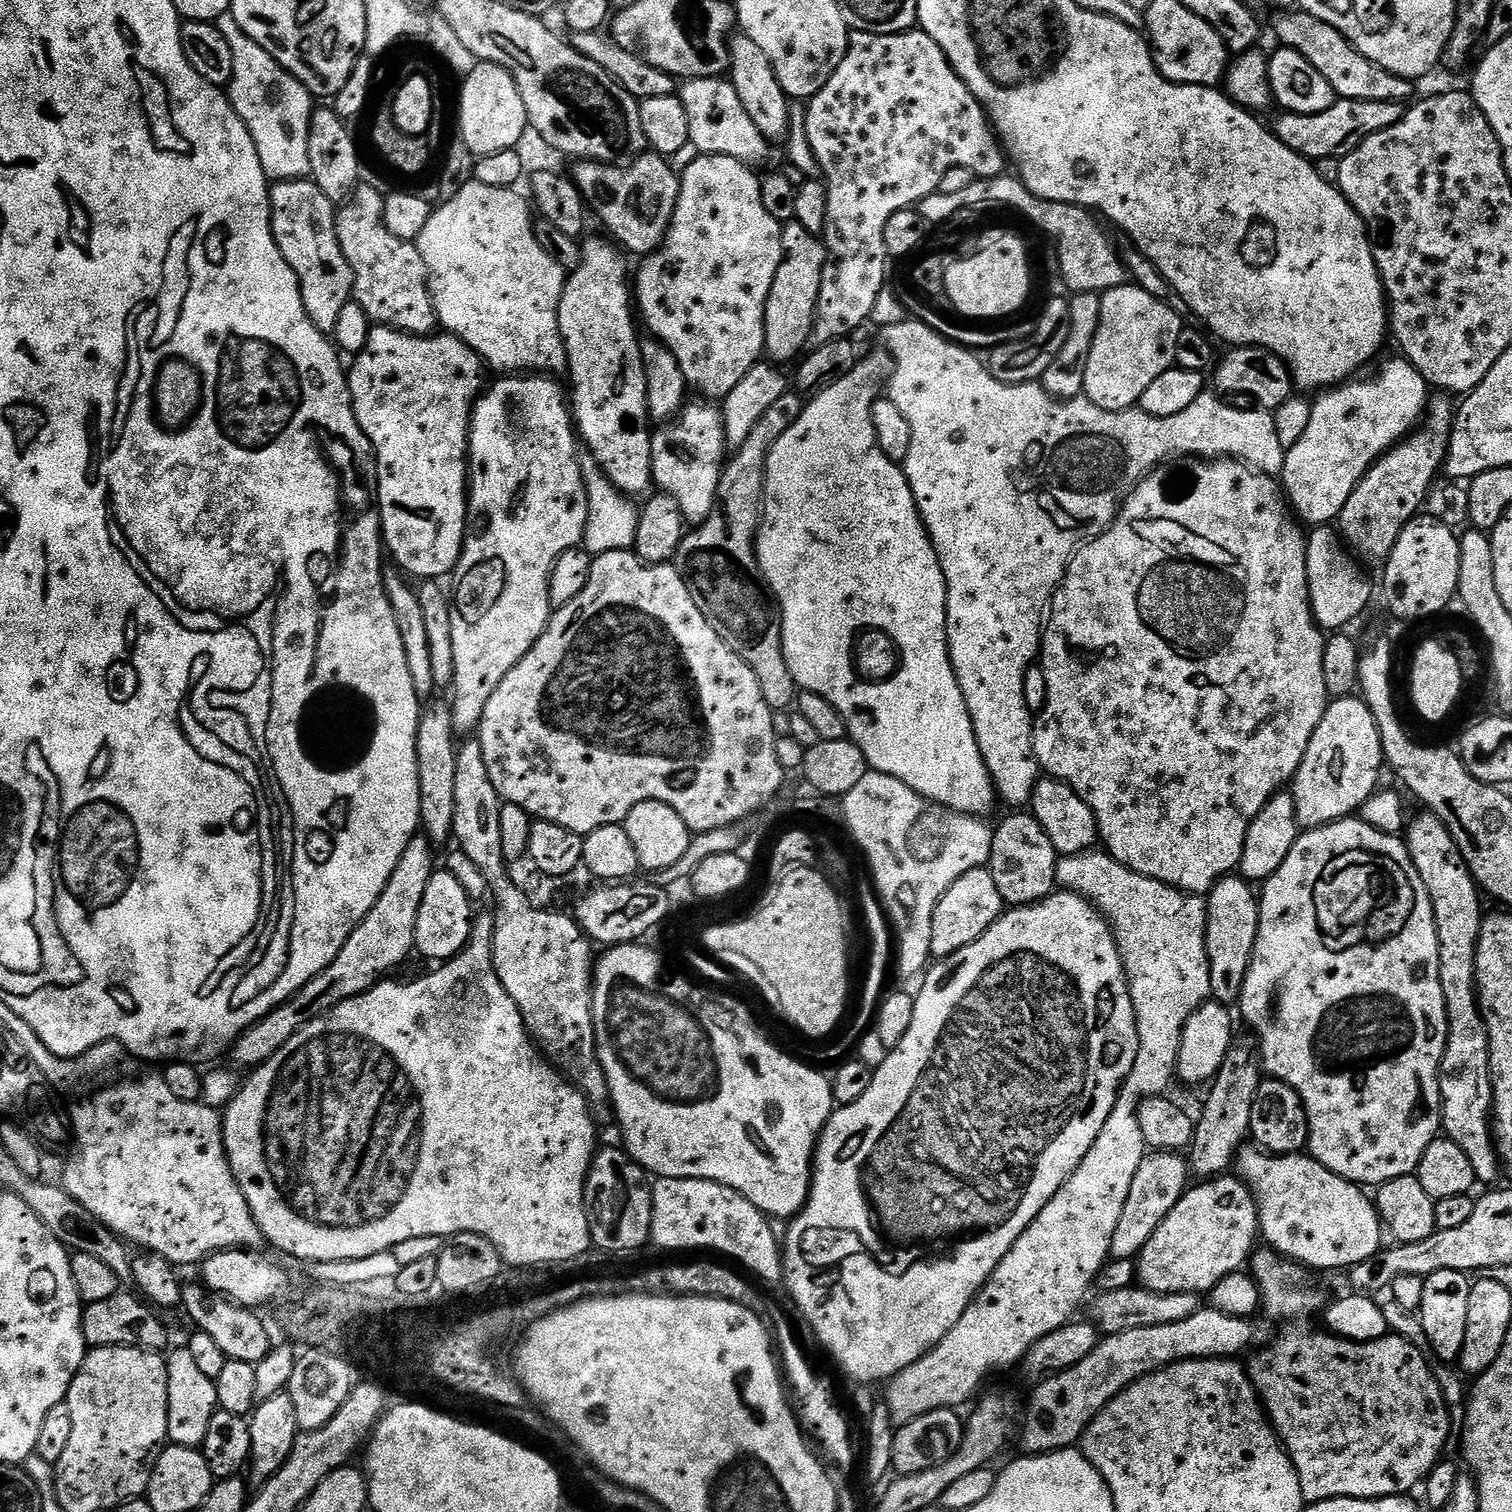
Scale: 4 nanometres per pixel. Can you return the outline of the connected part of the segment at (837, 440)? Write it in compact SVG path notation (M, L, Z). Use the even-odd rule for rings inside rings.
M879 351L870 353L865 360L864 357L857 359L850 374L846 374L829 388L815 393L805 403L794 426L790 426L790 430L786 430L786 434L782 434L782 438L778 438L778 442L774 442L774 446L768 451L768 460L764 464L762 515L760 527L756 529L756 560L760 564L764 582L778 605L782 650L797 689L822 694L822 698L826 698L826 702L830 702L830 706L834 706L834 710L842 714L848 727L847 739L856 744L858 750L862 750L871 771L890 774L898 778L898 782L906 782L906 786L910 786L910 790L914 790L922 798L932 800L952 811L984 818L987 817L987 812L998 804L998 797L996 785L978 750L966 698L958 686L958 678L952 669L952 659L948 657L948 591L942 566L938 562L938 554L934 550L932 540L924 528L916 499L910 490L908 479L904 477L903 467L886 458L886 454L882 454L874 434L874 422L870 422L872 404L881 395L882 385L890 368L887 351Z

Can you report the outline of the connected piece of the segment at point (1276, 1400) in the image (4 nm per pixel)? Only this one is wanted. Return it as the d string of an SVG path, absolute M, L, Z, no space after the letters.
M1288 1324L1284 1328L1284 1333L1277 1338L1273 1344L1268 1344L1256 1357L1252 1360L1252 1365L1247 1365L1246 1371L1248 1373L1248 1379L1252 1381L1252 1386L1256 1390L1257 1397L1272 1425L1276 1430L1277 1436L1280 1438L1280 1443L1284 1445L1284 1449L1288 1452L1288 1456L1292 1459L1292 1465L1294 1470L1298 1470L1298 1482L1302 1486L1302 1498L1308 1504L1317 1504L1320 1500L1333 1500L1334 1498L1358 1498L1359 1500L1377 1500L1383 1496L1402 1496L1411 1493L1411 1488L1421 1483L1427 1477L1428 1473L1431 1472L1435 1464L1441 1459L1442 1453L1440 1451L1444 1448L1444 1443L1448 1440L1448 1431L1452 1428L1452 1420L1448 1417L1448 1404L1444 1401L1444 1392L1440 1389L1440 1384L1436 1381L1436 1376L1434 1373L1428 1369L1428 1364L1424 1361L1424 1356L1411 1344L1408 1340L1403 1340L1400 1336L1395 1336L1395 1334L1389 1334L1383 1336L1380 1340L1375 1340L1369 1344L1356 1344L1353 1340L1342 1340L1339 1336L1334 1336L1329 1334L1327 1331L1319 1330L1320 1332L1311 1332L1304 1324Z

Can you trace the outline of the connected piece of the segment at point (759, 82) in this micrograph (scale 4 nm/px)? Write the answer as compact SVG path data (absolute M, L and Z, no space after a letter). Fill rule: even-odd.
M743 34L731 37L728 45L728 59L730 61L730 81L737 91L738 98L750 114L751 121L758 126L758 130L769 142L783 141L788 134L788 114L790 111L790 97L782 90L778 78L774 74L774 66L770 66L770 58L754 38Z

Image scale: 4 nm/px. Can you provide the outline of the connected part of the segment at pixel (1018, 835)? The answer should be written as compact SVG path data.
M1020 810L1008 814L1000 825L994 828L990 836L992 856L986 867L994 874L994 882L998 885L998 894L1002 894L1005 905L1023 906L1036 904L1057 891L1056 862L1058 853L1046 838L1046 830L1038 826L1038 822L1027 811Z

